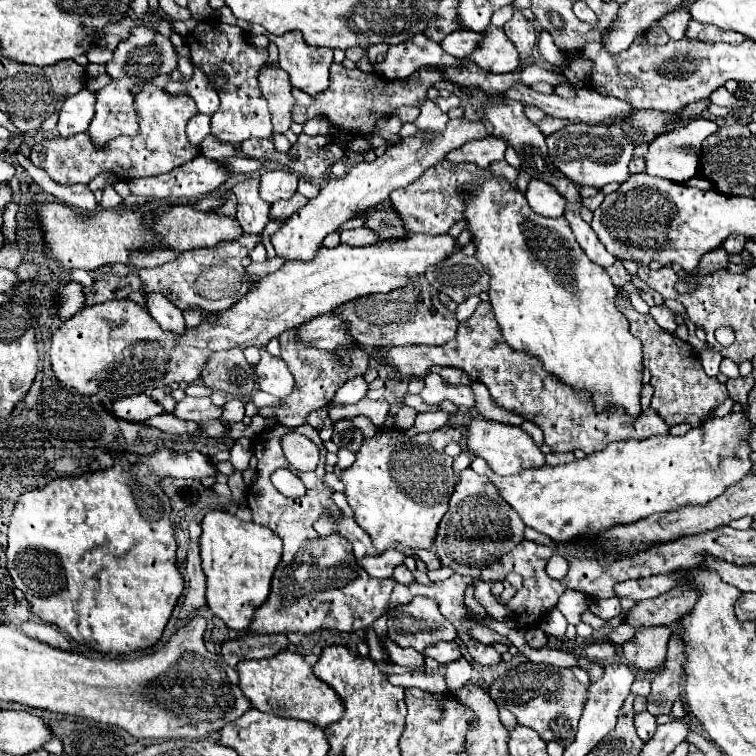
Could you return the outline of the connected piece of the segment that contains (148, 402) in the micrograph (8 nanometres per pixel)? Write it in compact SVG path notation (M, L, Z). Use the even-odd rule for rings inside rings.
M135 394L135 396L113 400L111 414L127 422L145 422L153 416L165 414L165 408L157 400L153 400L149 394Z

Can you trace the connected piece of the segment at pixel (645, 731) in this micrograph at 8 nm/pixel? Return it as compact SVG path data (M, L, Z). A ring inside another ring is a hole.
M639 712L639 714L635 714L635 730L637 730L637 734L643 738L643 742L647 742L647 740L655 734L655 728L657 728L655 716L651 716L649 712Z

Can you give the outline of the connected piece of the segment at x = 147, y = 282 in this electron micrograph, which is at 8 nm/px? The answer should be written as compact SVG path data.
M243 234L241 238L233 242L221 242L219 246L213 248L201 248L201 250L189 250L181 252L173 262L167 262L157 268L137 268L131 264L105 264L97 272L93 272L93 280L99 280L101 276L115 274L115 276L129 276L137 274L141 278L143 290L145 292L163 292L169 300L177 302L181 310L189 306L199 306L203 310L227 310L233 306L241 296L249 292L249 280L247 272L241 264L245 256L261 242L261 234Z

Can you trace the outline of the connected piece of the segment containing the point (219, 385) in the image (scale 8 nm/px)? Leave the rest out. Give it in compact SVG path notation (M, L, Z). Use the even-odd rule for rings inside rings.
M243 350L213 354L203 368L201 380L213 390L227 392L233 398L249 398L255 392L255 368L247 364Z

